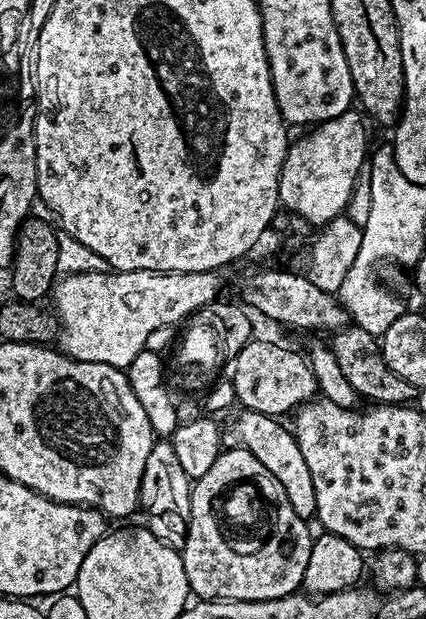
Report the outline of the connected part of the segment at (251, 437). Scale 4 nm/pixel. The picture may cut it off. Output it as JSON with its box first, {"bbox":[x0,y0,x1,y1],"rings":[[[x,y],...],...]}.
{"bbox":[232,409,318,521],"rings":[[[247,409],[237,410],[236,420],[232,423],[232,435],[237,444],[245,447],[282,485],[294,513],[306,521],[311,520],[316,514],[318,497],[314,497],[314,477],[310,477],[310,468],[306,466],[306,457],[302,457],[302,449],[298,449],[298,441],[291,430],[283,427],[279,418],[271,415],[263,415],[257,411]]]}

